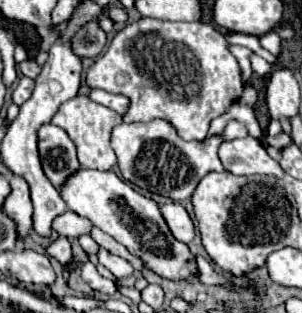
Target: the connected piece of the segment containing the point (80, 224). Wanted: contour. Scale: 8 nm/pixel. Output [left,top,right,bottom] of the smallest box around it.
[52,211,90,237]

